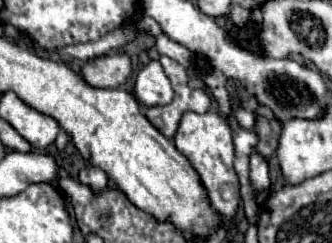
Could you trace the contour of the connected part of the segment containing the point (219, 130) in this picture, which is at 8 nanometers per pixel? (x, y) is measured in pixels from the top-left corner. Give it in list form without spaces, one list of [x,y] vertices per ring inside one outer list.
[[[186,112],[174,136],[176,148],[192,162],[192,166],[200,174],[202,184],[208,190],[212,208],[220,212],[224,222],[234,220],[238,210],[238,200],[240,200],[240,180],[238,180],[238,174],[234,172],[234,138],[232,136],[234,134],[228,120],[220,116],[218,112],[206,112],[206,114]]]

